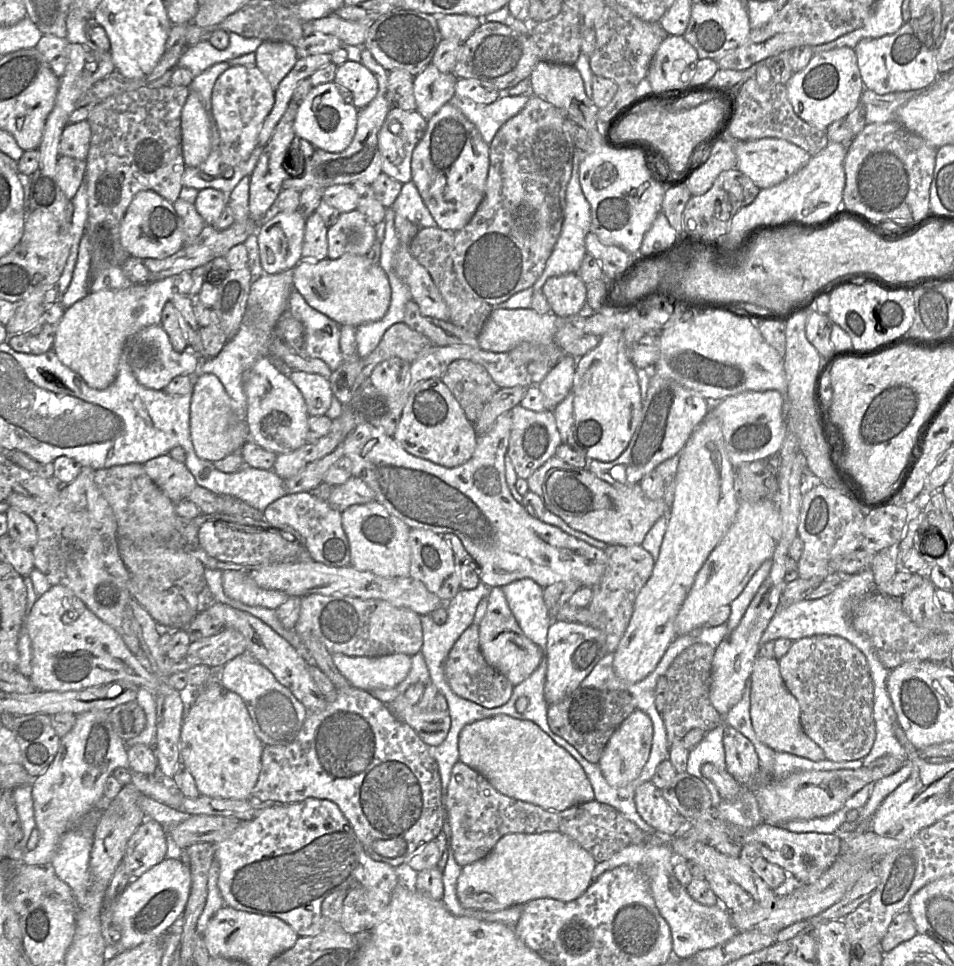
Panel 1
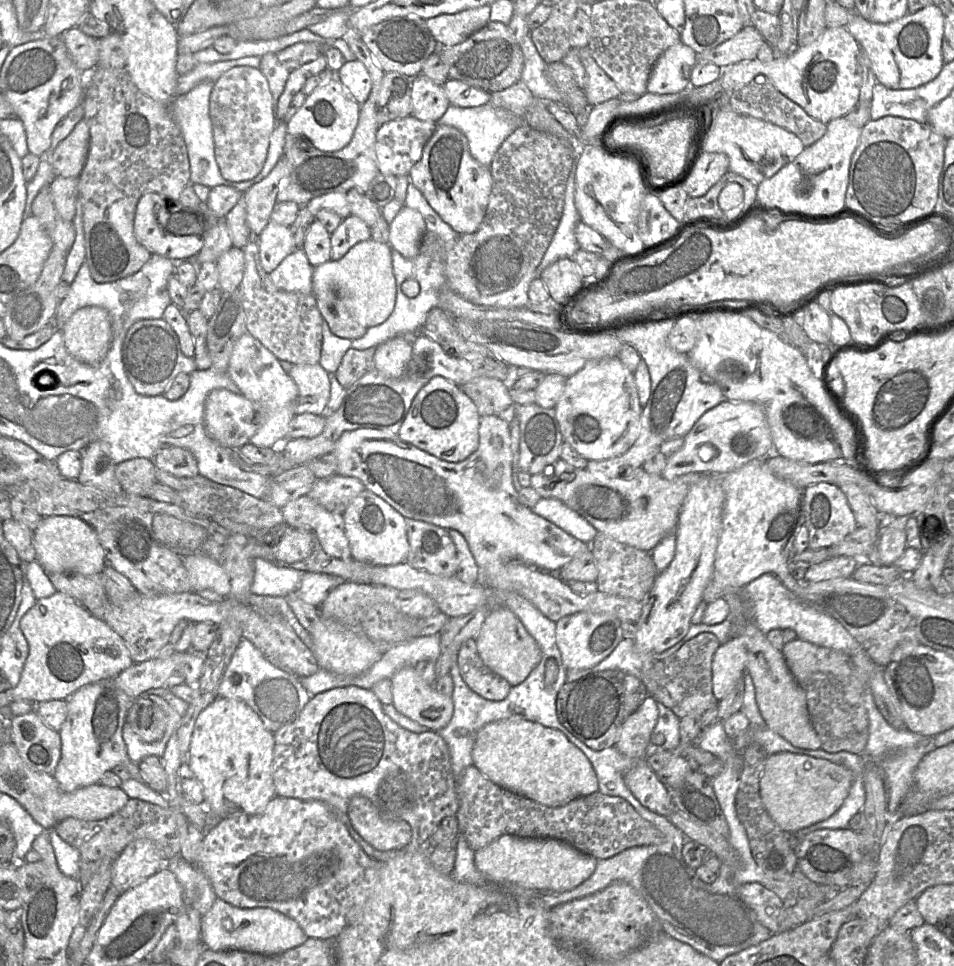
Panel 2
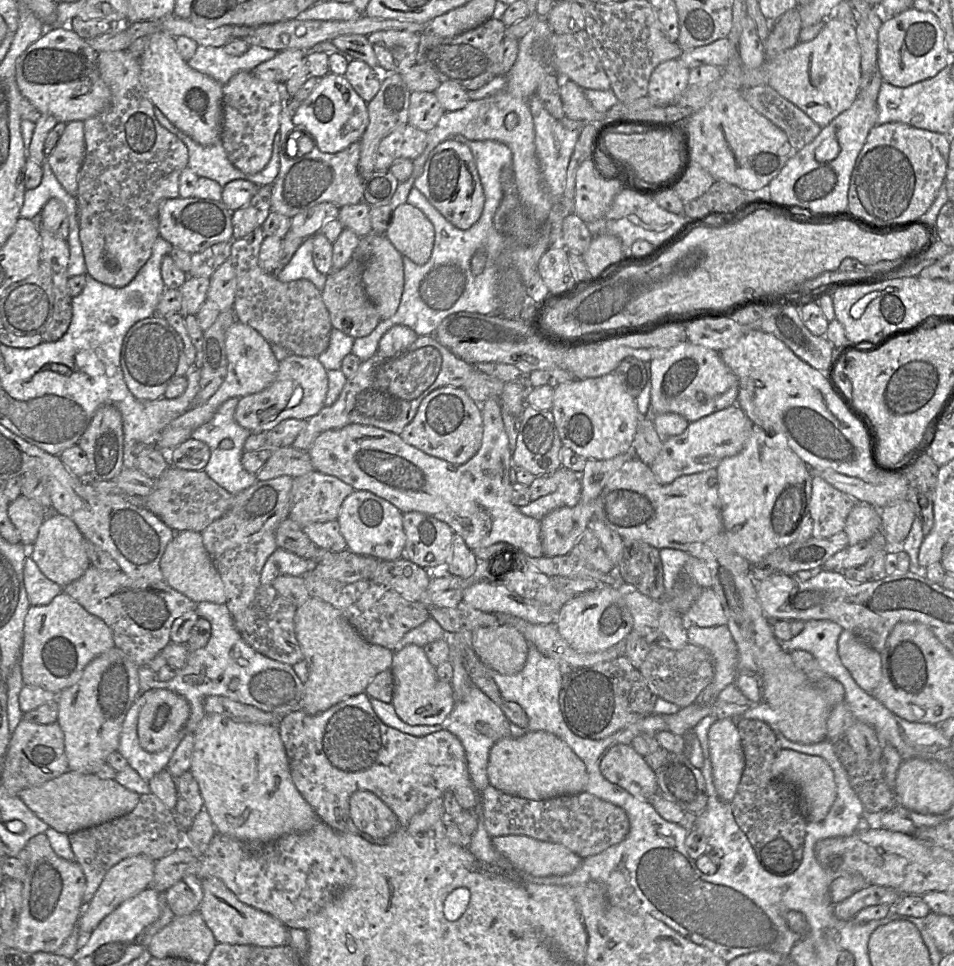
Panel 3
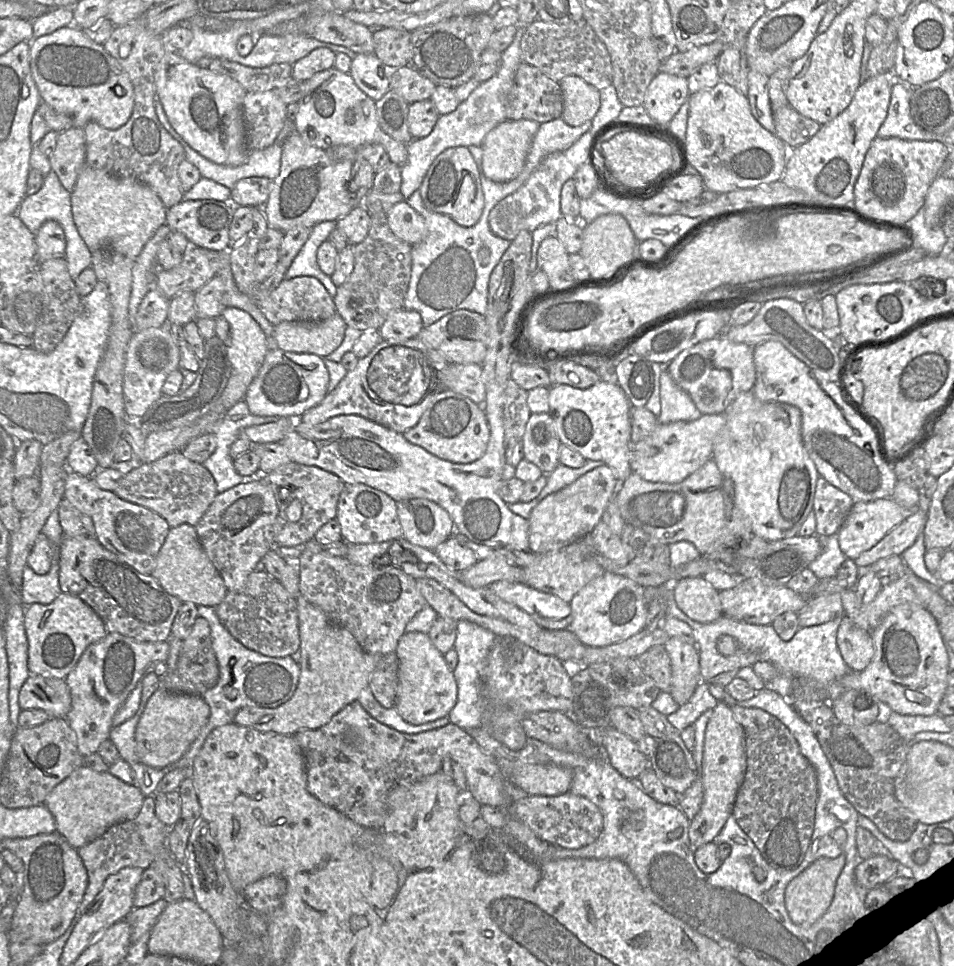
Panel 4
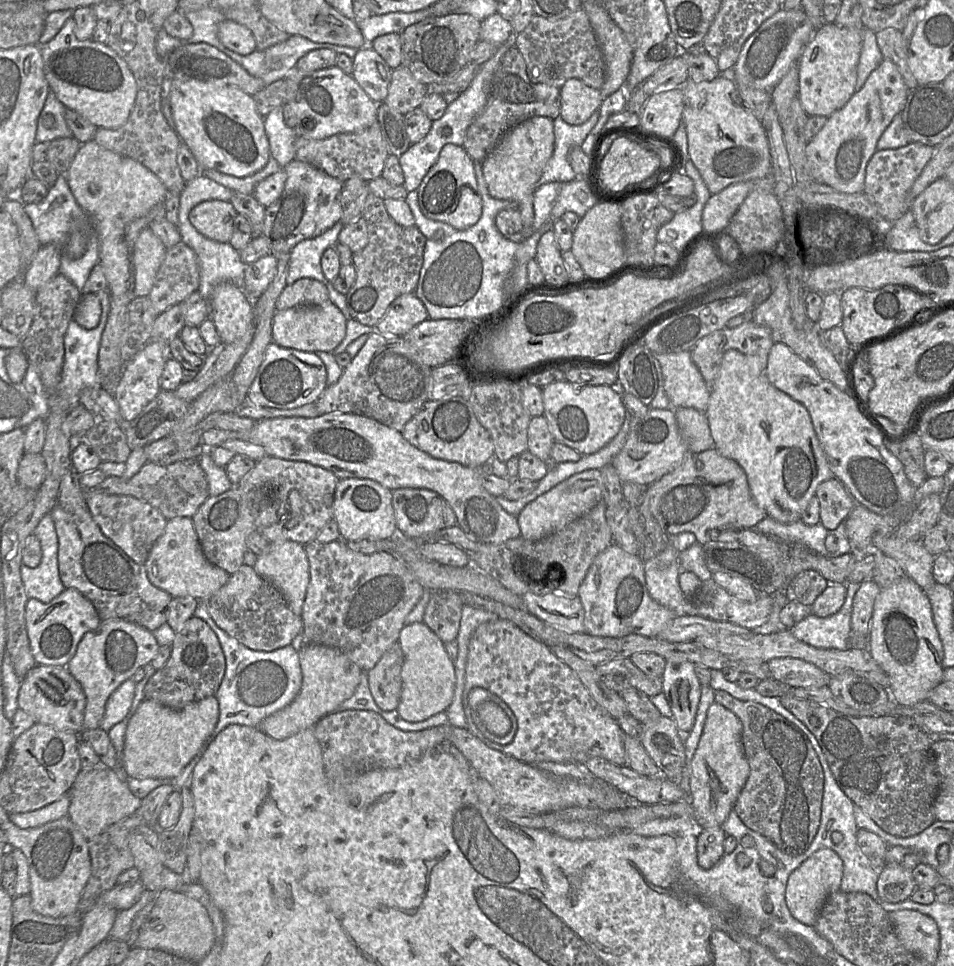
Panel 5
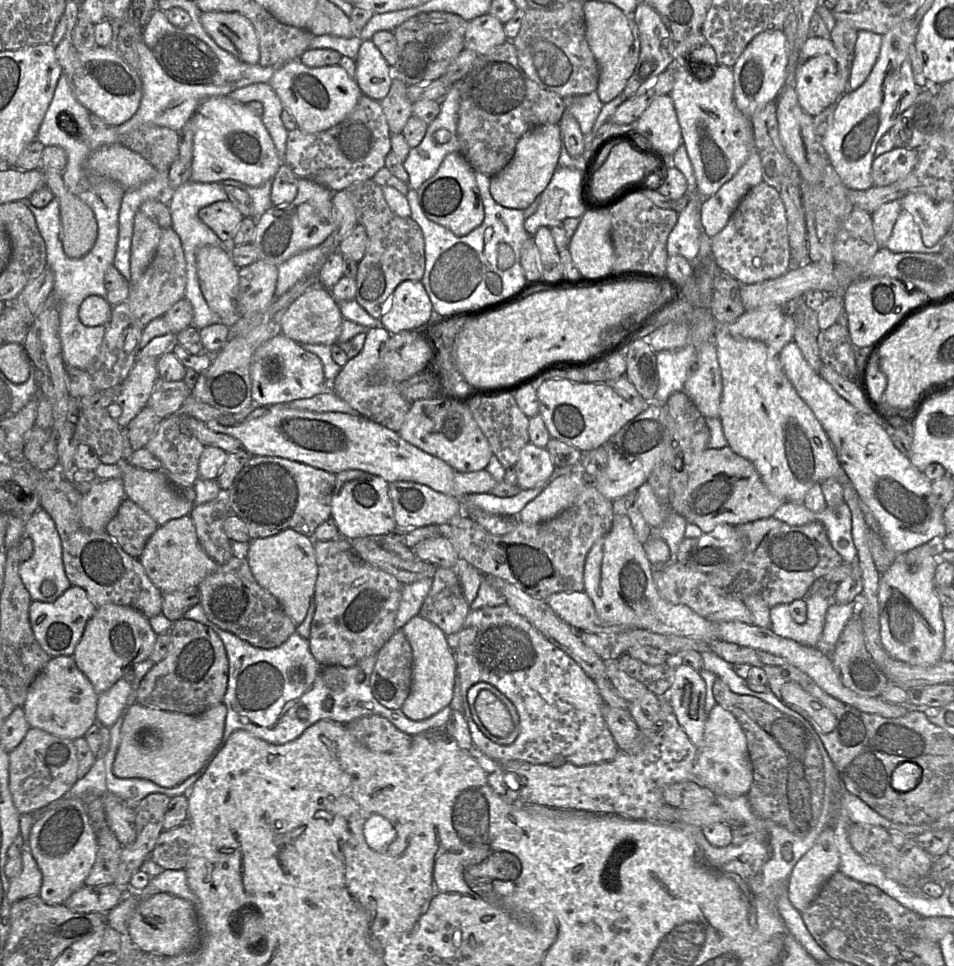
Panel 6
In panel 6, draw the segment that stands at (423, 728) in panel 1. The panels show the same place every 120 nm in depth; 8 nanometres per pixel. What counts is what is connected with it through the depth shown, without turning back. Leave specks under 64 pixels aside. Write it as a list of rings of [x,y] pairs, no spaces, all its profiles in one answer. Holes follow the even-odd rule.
[[[419,615],[411,618],[401,629],[413,653],[412,685],[401,710],[414,721],[425,720],[449,706],[456,682],[456,660],[442,630]]]

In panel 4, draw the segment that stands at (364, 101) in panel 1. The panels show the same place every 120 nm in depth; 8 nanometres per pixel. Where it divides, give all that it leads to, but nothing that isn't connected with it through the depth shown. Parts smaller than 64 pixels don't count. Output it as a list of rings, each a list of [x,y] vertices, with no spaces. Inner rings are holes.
[[[356,54],[351,59],[349,74],[357,87],[374,101],[381,99],[391,88],[384,73],[386,66],[374,54]]]

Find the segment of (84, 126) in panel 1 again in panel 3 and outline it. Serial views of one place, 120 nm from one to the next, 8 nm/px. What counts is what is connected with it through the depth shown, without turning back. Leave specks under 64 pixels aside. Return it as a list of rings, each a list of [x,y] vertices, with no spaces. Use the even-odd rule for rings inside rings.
[[[72,121],[59,138],[53,152],[47,157],[59,183],[72,196],[76,197],[78,175],[85,156],[84,122]]]

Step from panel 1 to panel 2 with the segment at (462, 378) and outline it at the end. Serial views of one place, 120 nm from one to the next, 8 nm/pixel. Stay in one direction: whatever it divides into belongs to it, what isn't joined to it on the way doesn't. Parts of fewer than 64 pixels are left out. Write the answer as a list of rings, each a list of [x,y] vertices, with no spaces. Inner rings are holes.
[[[478,377],[459,386],[476,405],[480,417],[493,415],[507,423],[516,416],[516,404],[509,395],[508,384],[489,377]]]

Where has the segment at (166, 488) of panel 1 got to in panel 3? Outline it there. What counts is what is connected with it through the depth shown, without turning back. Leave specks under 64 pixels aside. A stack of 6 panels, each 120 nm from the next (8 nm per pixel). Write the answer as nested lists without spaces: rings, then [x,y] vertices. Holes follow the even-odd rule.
[[[190,438],[172,449],[168,454],[170,465],[184,470],[203,470],[210,458],[208,445]]]

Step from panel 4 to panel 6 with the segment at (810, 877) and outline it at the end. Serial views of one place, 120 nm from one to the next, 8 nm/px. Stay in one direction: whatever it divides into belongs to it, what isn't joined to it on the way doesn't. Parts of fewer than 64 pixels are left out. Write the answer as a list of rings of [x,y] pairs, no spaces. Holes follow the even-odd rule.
[[[826,827],[812,848],[801,858],[788,881],[788,898],[802,913],[816,898],[825,882],[839,871],[840,857],[832,827]]]

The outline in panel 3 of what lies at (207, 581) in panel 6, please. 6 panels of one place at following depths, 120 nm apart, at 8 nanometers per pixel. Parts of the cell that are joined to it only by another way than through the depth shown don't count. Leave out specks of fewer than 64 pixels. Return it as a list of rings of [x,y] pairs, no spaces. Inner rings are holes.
[[[260,585],[248,607],[233,617],[242,638],[257,652],[288,665],[295,665],[304,656],[295,635],[296,606],[282,597],[272,585]]]

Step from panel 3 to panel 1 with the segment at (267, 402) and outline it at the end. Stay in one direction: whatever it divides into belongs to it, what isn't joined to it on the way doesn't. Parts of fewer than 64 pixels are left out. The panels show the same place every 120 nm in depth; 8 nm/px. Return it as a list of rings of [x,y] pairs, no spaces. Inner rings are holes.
[[[292,371],[289,378],[302,393],[309,417],[325,416],[334,397],[329,379],[303,371]],[[202,374],[195,380],[190,406],[190,435],[197,456],[213,463],[239,452],[250,440],[247,416],[213,374]]]

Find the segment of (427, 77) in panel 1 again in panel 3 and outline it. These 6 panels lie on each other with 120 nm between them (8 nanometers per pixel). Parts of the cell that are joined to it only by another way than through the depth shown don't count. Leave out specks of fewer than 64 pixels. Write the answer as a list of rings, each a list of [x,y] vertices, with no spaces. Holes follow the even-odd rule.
[[[411,92],[408,123],[413,127],[430,132],[444,113],[434,92]]]

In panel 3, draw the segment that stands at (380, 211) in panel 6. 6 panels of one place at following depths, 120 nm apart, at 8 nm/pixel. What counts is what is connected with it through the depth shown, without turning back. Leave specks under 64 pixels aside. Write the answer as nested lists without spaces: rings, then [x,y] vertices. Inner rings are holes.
[[[371,233],[367,236],[361,237],[361,241],[358,247],[356,248],[350,262],[344,268],[337,271],[332,271],[329,275],[327,275],[325,286],[321,291],[323,302],[330,315],[332,327],[354,339],[368,336],[381,321],[375,306],[373,305],[373,303],[368,298],[365,292],[362,281],[363,272],[366,268],[371,253],[370,235],[382,235],[382,234]]]

